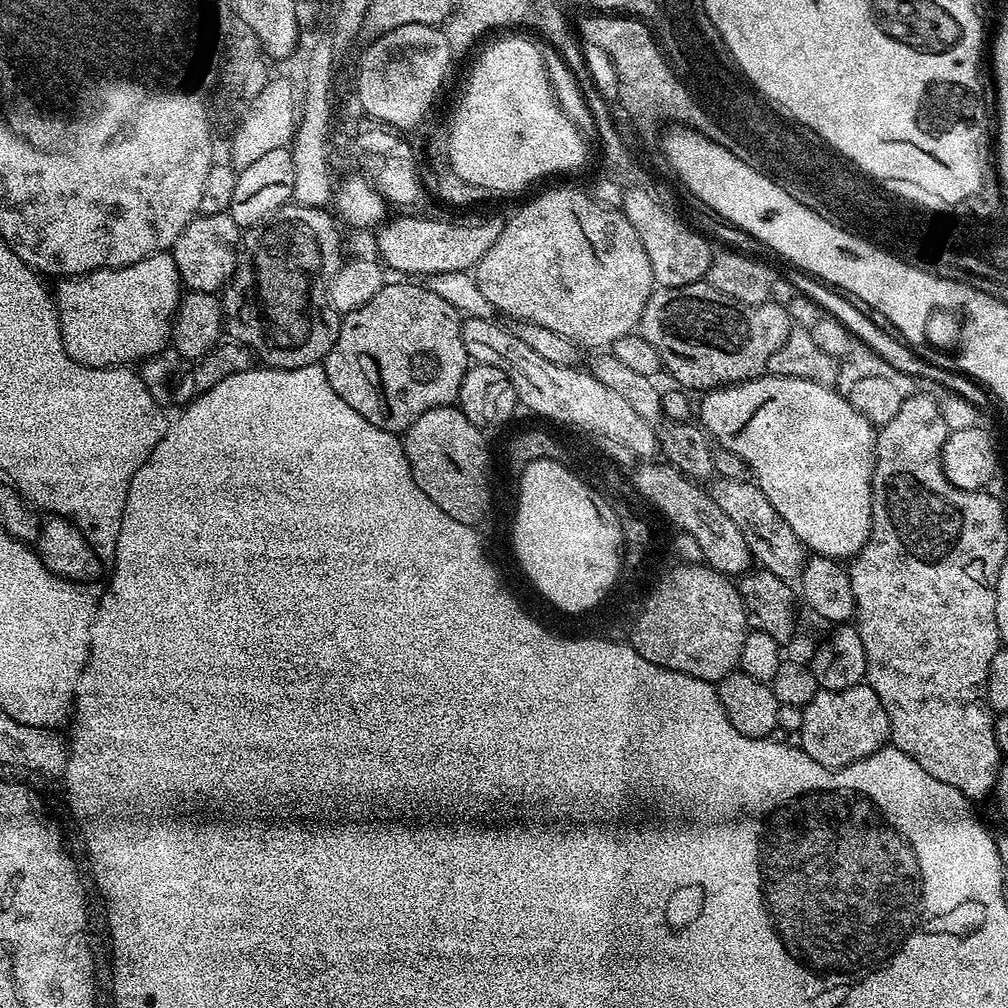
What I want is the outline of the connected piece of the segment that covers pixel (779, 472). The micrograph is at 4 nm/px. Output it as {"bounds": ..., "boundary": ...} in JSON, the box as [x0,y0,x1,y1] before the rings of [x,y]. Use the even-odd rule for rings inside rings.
{"bounds":[740,376,877,558],"boundary":[[[755,376],[753,380],[744,380],[740,383],[744,388],[744,461],[748,464],[751,479],[760,488],[762,494],[770,500],[774,509],[790,524],[790,529],[804,544],[805,548],[821,556],[833,558],[855,557],[863,548],[868,537],[872,534],[872,498],[874,495],[874,457],[876,454],[877,433],[874,425],[866,417],[858,414],[854,406],[848,400],[847,395],[840,396],[835,387],[818,382],[810,382],[802,378],[786,378],[785,376]]]}

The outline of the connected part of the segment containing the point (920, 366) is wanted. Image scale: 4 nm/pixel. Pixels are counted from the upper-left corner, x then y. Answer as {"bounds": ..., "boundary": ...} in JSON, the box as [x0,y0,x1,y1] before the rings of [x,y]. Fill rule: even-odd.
{"bounds":[788,270,990,409],"boundary":[[[800,270],[795,271],[794,274],[791,273],[788,279],[797,293],[808,297],[825,313],[828,313],[833,319],[845,325],[859,343],[861,341],[866,344],[874,353],[878,354],[894,369],[912,376],[932,378],[938,381],[936,383],[941,387],[946,387],[955,392],[955,394],[962,395],[967,401],[970,401],[970,403],[975,405],[977,409],[984,409],[983,407],[987,404],[988,400],[990,401],[987,391],[979,383],[976,383],[974,380],[961,373],[955,371],[952,371],[953,373],[948,372],[922,360],[918,355],[912,352],[914,350],[907,343],[904,343],[895,336],[886,334],[886,332],[874,325],[872,320],[870,320],[868,313],[864,314],[860,312],[858,308],[854,308],[850,300],[839,291],[828,287],[826,284],[818,281],[814,276]]]}

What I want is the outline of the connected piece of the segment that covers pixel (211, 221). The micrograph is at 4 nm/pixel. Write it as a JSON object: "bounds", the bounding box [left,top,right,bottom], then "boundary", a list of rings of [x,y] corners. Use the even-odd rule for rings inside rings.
{"bounds":[170,211,242,294],"boundary":[[[227,211],[204,215],[197,215],[196,219],[188,223],[186,230],[182,230],[170,249],[170,255],[178,266],[180,283],[185,289],[216,294],[236,275],[236,252],[238,256],[242,248],[242,229]]]}

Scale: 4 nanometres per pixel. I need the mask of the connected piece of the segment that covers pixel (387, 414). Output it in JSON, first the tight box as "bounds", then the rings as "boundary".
{"bounds":[322,282,470,434],"boundary":[[[386,282],[366,306],[347,313],[340,321],[338,338],[322,367],[330,386],[346,402],[354,406],[366,422],[387,432],[403,434],[426,410],[447,408],[460,399],[462,378],[469,370],[470,361],[462,342],[461,313],[454,305],[440,298],[428,286],[420,284],[392,284]]]}

